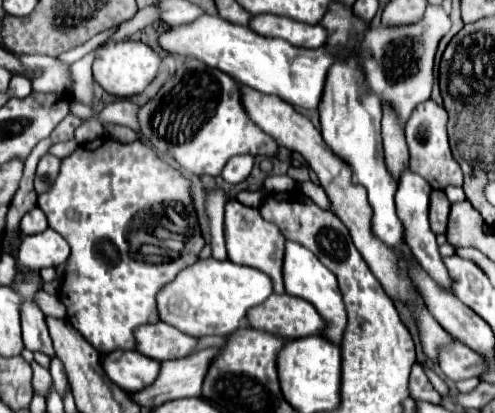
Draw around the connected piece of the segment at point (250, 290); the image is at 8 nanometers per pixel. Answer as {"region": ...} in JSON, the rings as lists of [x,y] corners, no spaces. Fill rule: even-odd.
{"region":[[[216,258],[198,260],[196,264],[178,272],[156,296],[158,316],[162,322],[178,328],[180,332],[202,338],[202,336],[228,336],[244,324],[246,312],[252,306],[262,304],[272,294],[270,278],[256,270],[238,266],[230,260],[220,262]]]}

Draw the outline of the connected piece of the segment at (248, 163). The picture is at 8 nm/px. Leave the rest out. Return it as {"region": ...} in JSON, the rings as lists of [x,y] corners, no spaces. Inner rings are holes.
{"region":[[[246,154],[246,156],[234,156],[224,166],[222,178],[226,182],[230,182],[230,184],[240,184],[242,180],[248,178],[248,174],[252,172],[252,166],[254,166],[254,156],[250,156],[250,154]]]}

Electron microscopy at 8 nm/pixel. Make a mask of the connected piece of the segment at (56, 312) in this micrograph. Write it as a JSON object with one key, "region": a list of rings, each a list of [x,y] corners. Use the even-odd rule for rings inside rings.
{"region":[[[43,289],[35,295],[35,301],[46,316],[54,316],[54,318],[66,318],[66,308],[62,306],[62,302],[56,296],[50,296]]]}

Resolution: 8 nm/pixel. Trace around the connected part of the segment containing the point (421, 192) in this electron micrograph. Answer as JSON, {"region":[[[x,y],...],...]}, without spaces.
{"region":[[[406,170],[406,172],[402,174],[400,184],[398,184],[398,190],[396,190],[396,214],[398,214],[398,218],[400,218],[402,226],[404,226],[404,242],[406,242],[406,246],[410,248],[410,252],[418,258],[418,262],[422,264],[422,268],[424,268],[436,282],[440,282],[444,288],[450,290],[450,278],[448,278],[448,274],[446,274],[446,266],[442,266],[442,256],[440,256],[440,252],[438,252],[436,236],[434,236],[434,232],[430,230],[430,224],[428,224],[428,200],[430,200],[430,190],[432,190],[430,184],[428,184],[422,176]]]}

